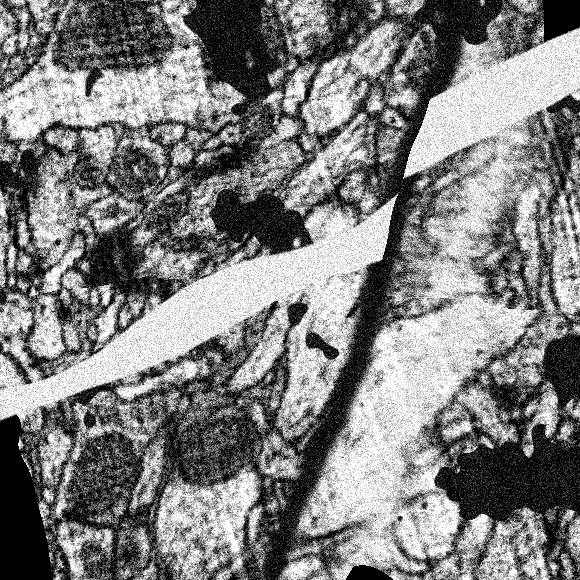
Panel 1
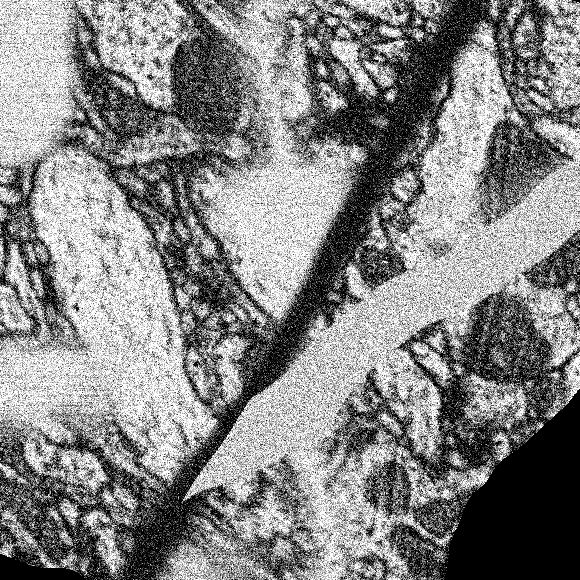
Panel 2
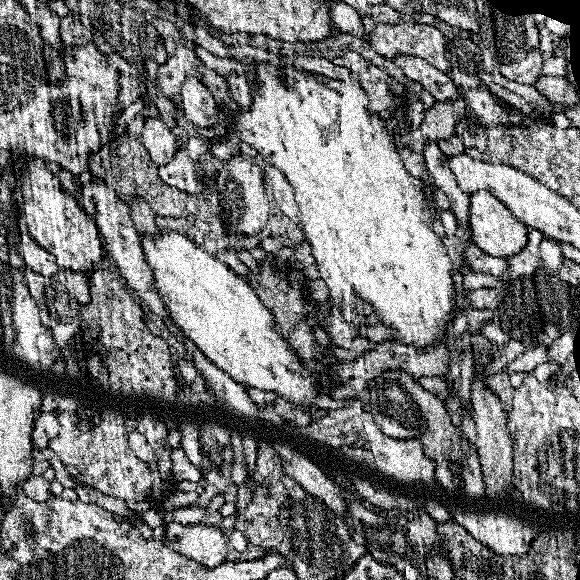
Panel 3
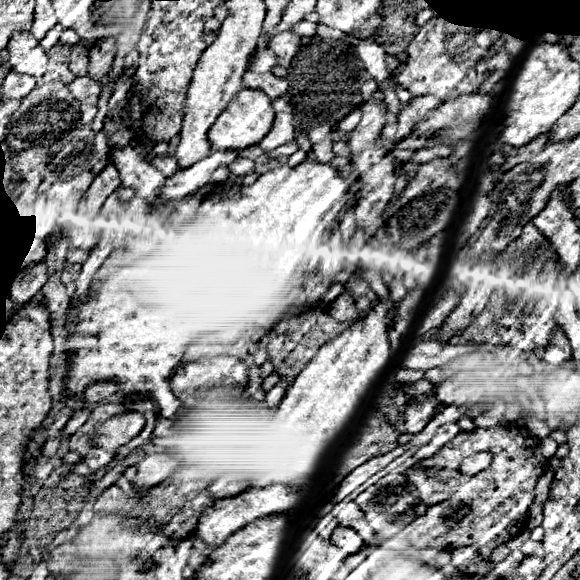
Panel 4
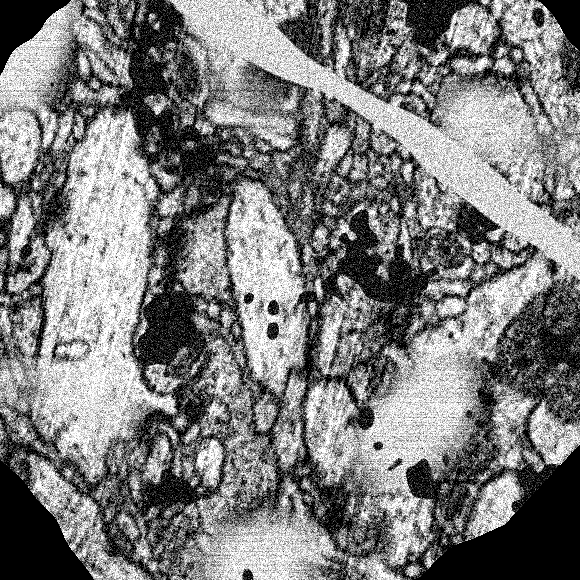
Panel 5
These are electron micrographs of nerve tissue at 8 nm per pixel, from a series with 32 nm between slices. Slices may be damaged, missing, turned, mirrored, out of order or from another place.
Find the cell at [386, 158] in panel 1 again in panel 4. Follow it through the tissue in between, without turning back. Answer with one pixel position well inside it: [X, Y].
[176, 504]

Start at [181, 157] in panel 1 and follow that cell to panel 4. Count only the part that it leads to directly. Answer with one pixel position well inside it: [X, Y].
[348, 514]

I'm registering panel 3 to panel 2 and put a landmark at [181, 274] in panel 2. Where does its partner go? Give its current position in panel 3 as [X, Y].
[315, 291]

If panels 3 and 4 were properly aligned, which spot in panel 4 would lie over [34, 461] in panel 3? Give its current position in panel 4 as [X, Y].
[505, 569]

